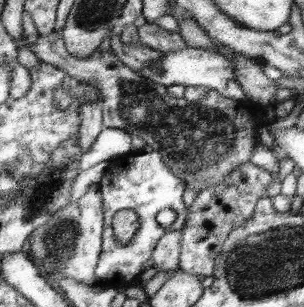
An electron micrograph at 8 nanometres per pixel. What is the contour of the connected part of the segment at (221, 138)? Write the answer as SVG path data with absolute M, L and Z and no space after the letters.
M60 33L38 36L37 42L33 45L25 36L22 39L36 53L40 61L60 68L65 74L70 74L72 80L90 84L92 88L96 88L100 92L104 127L121 129L134 137L142 138L146 141L146 149L161 153L163 161L166 162L171 172L182 178L188 187L198 193L214 184L222 183L240 164L250 162L254 148L259 145L259 137L264 137L264 131L271 122L273 110L260 103L253 104L248 98L231 99L212 89L208 89L206 95L196 101L189 101L184 97L173 97L167 91L167 86L146 80L131 66L124 64L114 52L96 51L89 57L72 56Z

